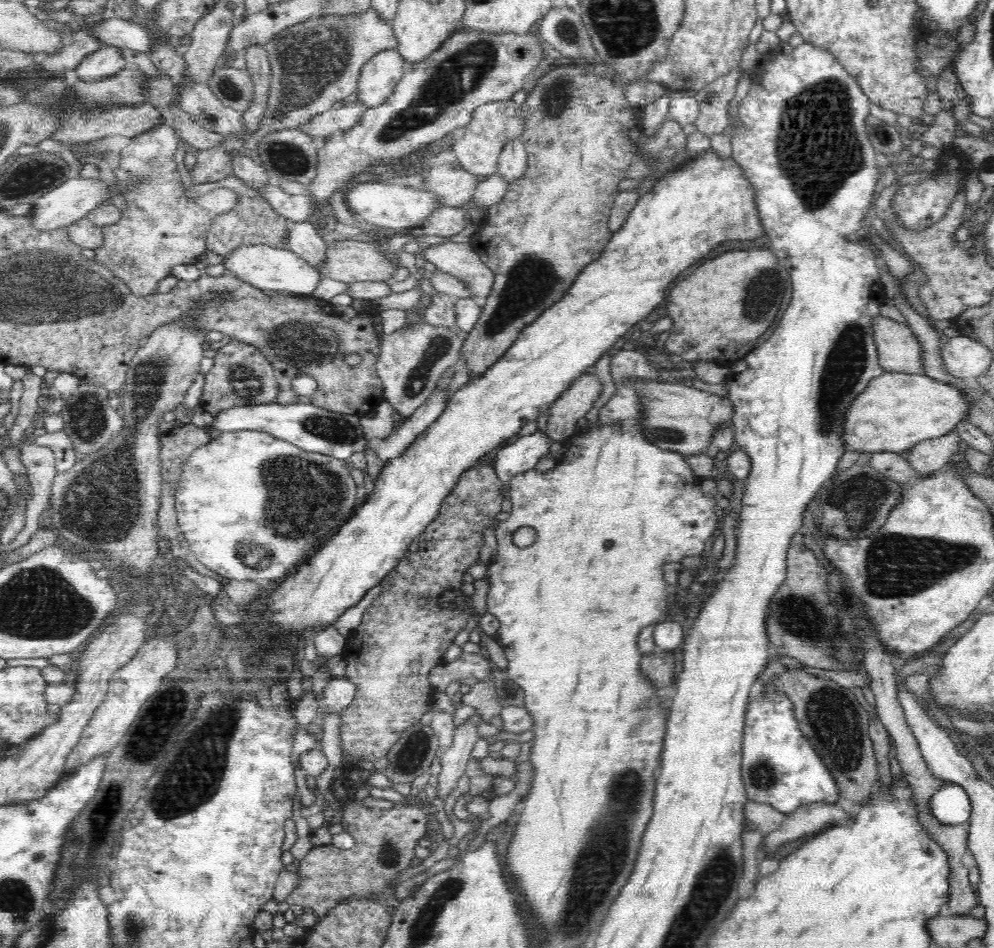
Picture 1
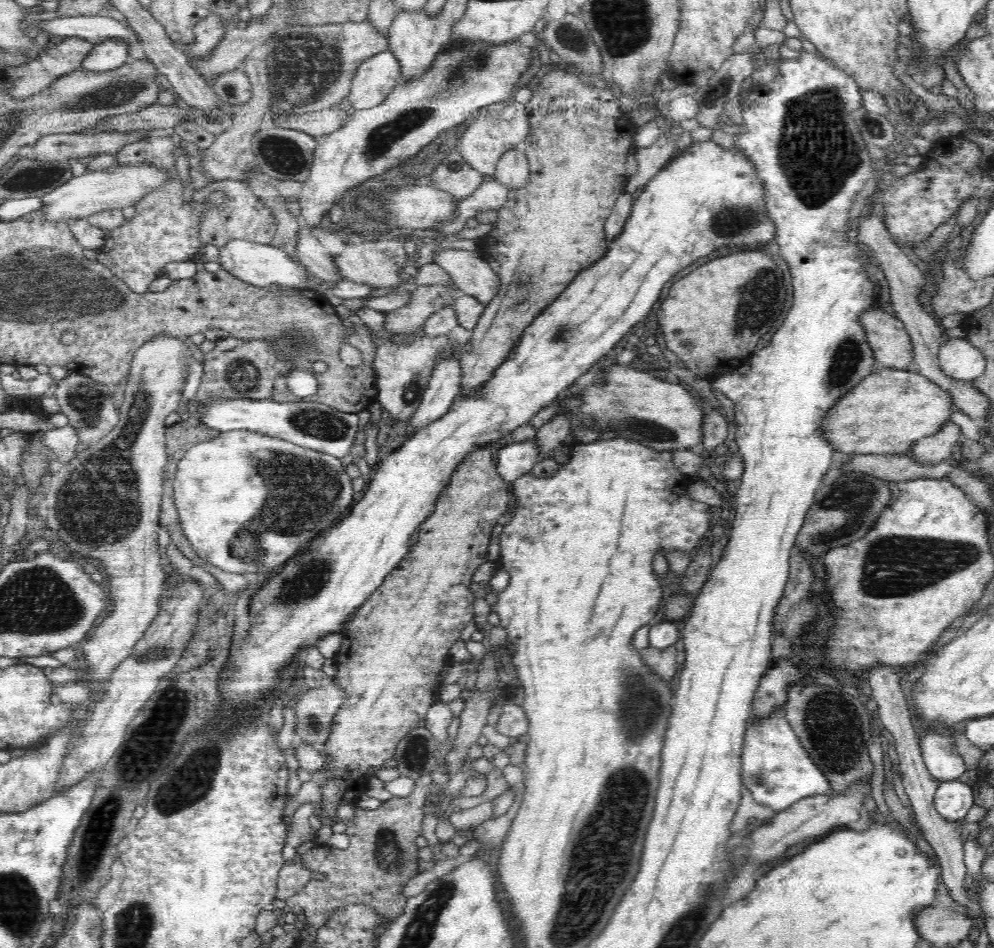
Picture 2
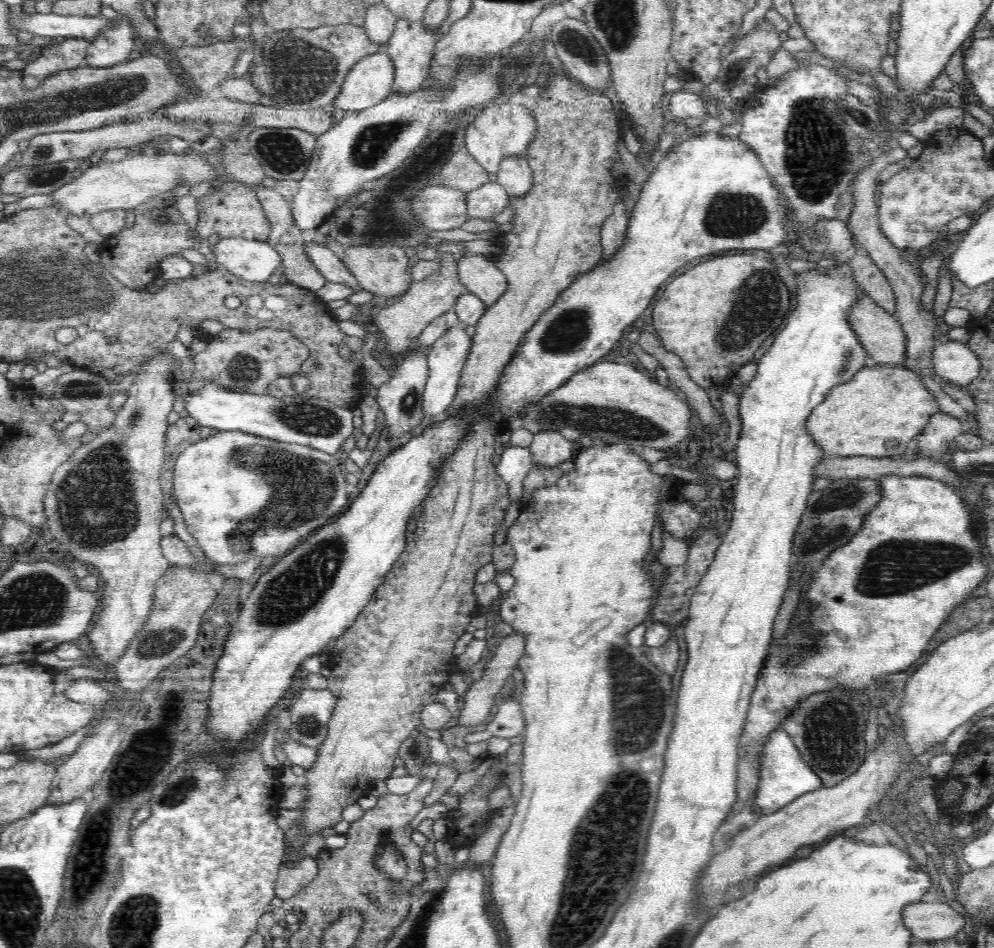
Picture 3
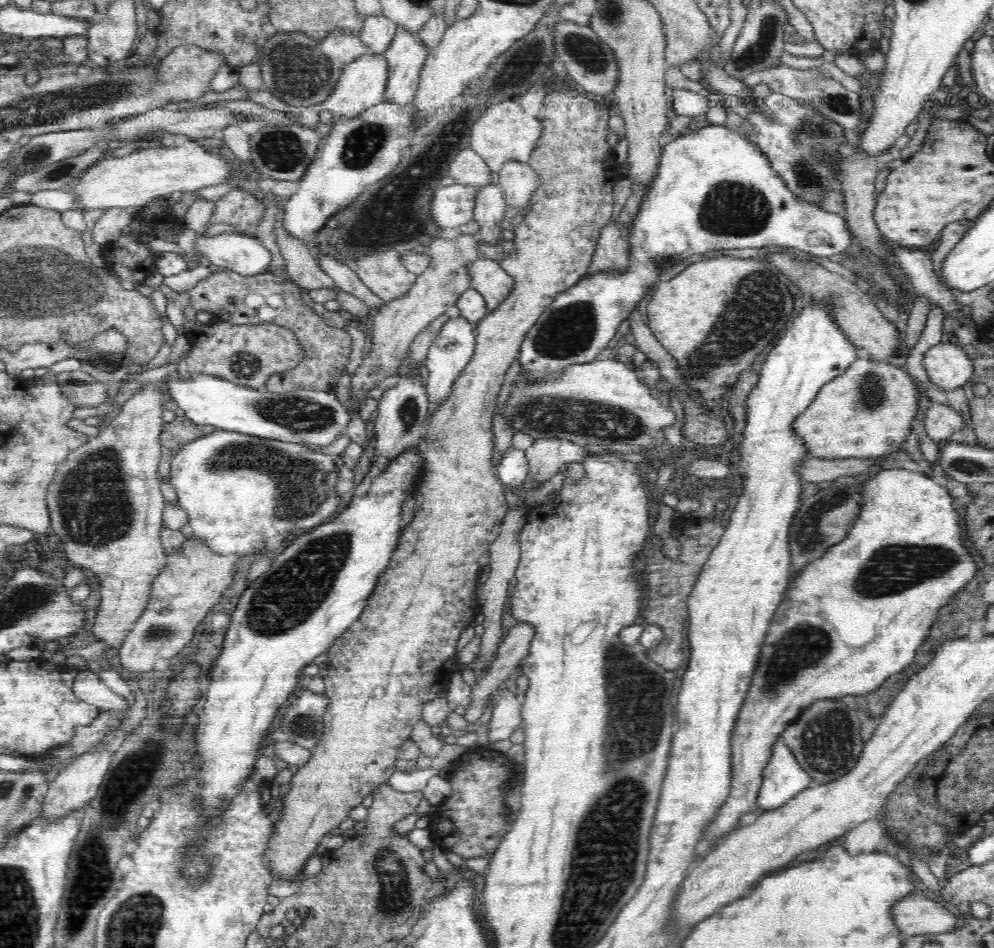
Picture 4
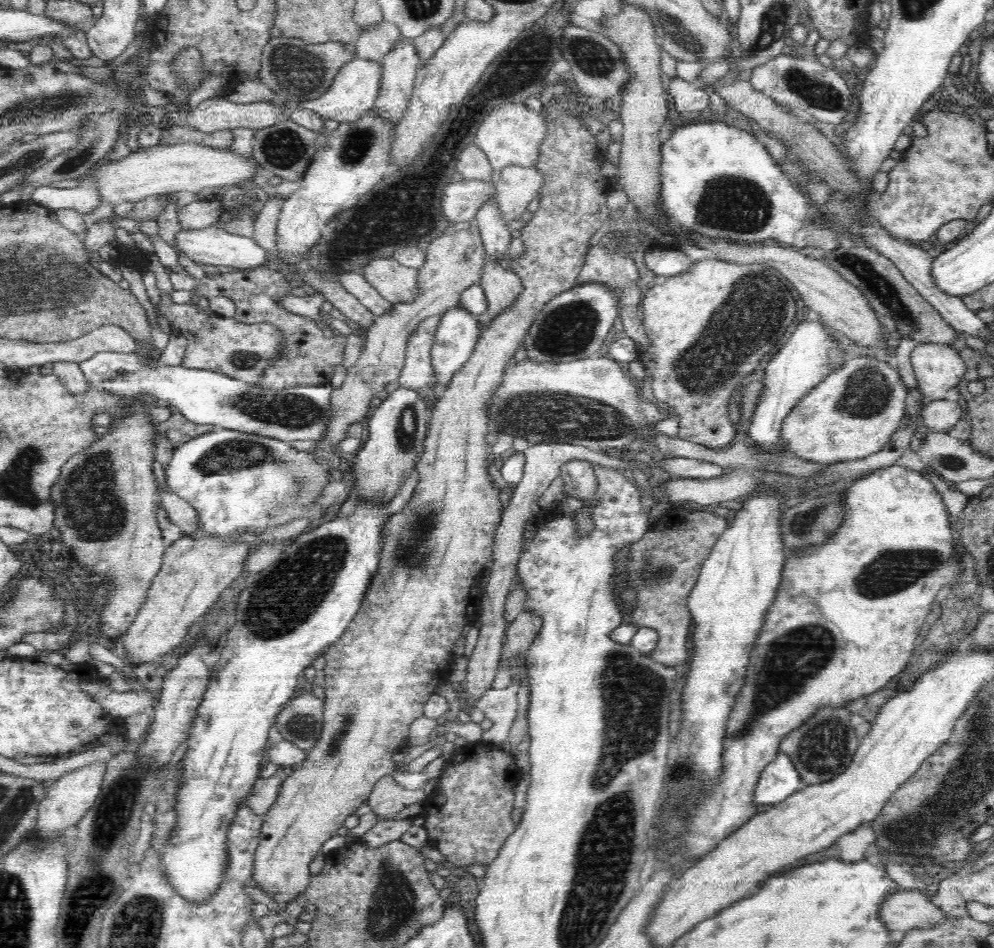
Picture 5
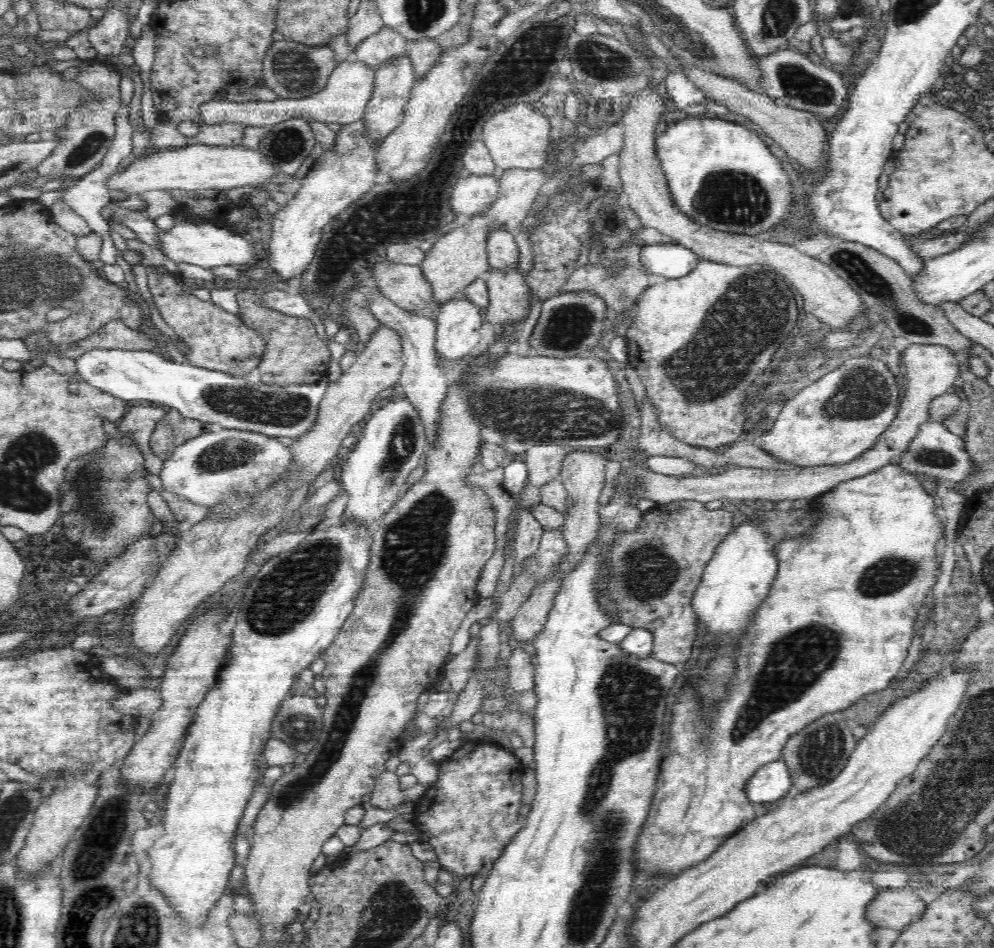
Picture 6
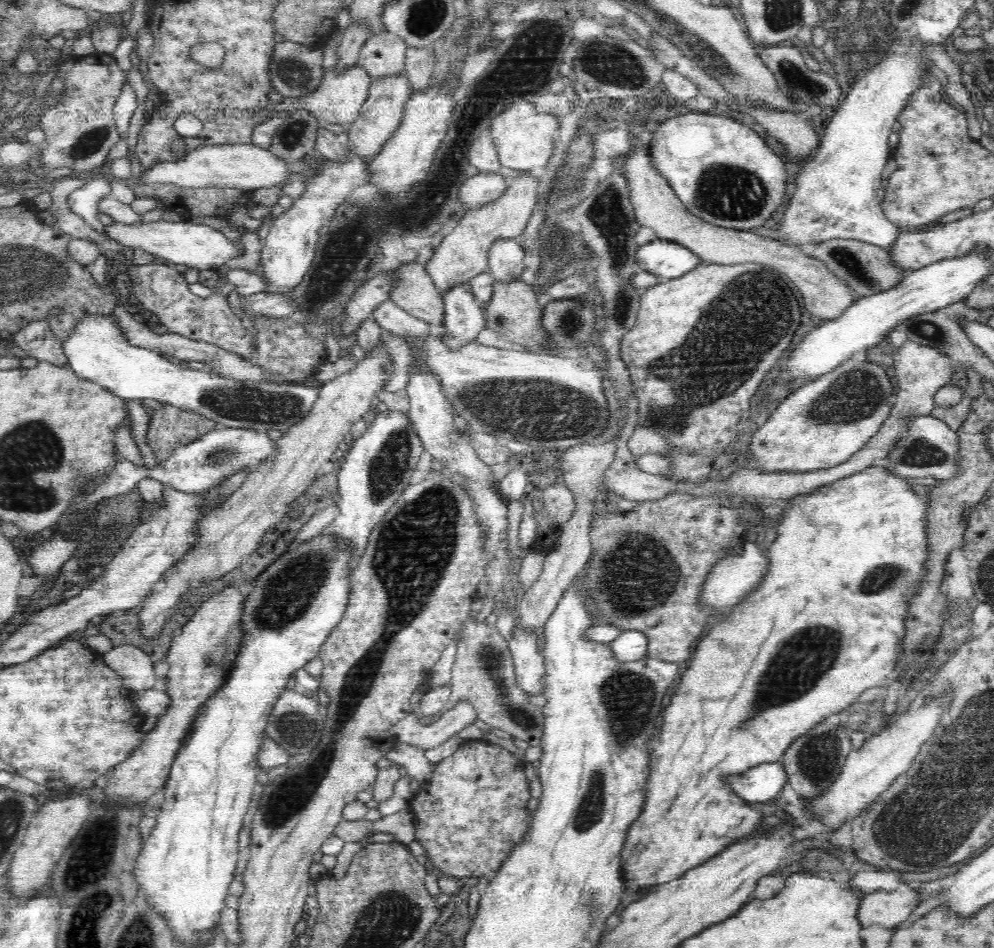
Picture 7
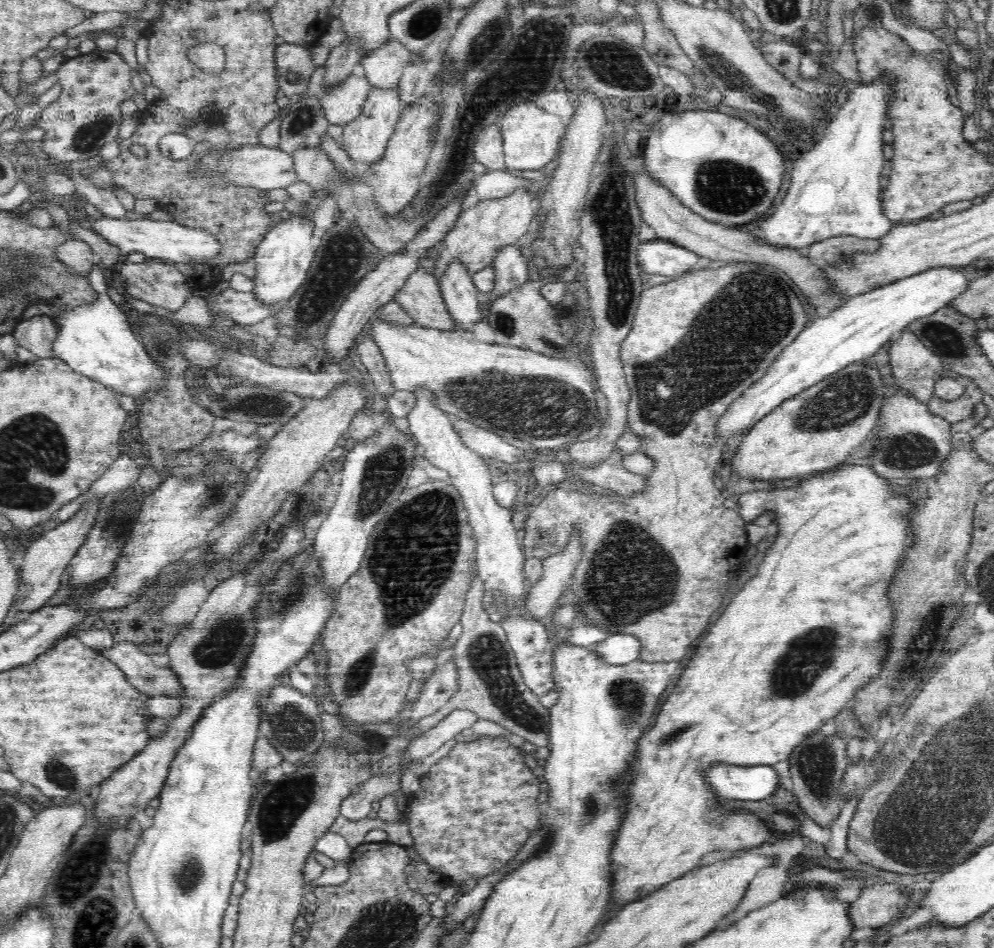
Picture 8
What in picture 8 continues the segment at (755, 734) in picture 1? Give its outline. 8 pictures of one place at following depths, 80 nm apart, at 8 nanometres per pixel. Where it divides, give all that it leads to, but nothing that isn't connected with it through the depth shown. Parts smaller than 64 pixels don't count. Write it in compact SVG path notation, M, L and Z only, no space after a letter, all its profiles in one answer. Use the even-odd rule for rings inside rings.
M717 762L705 771L707 782L722 798L765 800L779 788L779 776L770 765L738 767Z

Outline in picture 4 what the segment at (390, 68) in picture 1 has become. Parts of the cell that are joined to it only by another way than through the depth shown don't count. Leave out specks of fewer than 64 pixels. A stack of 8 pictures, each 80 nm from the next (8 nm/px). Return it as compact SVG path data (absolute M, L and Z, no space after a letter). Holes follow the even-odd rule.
M383 53L379 55L368 54L357 58L355 62L343 69L343 74L338 78L332 94L318 104L319 110L329 110L333 119L348 117L354 118L372 105L384 101L384 90L388 82L389 67Z

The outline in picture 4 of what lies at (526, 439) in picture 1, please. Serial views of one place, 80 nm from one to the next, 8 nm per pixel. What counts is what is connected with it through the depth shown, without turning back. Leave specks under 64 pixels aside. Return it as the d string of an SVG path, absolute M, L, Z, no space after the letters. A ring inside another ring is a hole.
M510 448L497 464L496 472L503 484L508 484L514 494L520 494L522 484L524 484L526 474L528 474L528 459L525 451Z

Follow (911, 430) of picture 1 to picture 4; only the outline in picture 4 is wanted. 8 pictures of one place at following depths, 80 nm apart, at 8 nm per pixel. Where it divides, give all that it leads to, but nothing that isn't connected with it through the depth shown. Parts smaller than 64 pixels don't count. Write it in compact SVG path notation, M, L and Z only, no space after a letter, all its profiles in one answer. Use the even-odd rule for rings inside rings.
M858 358L844 374L826 382L792 429L816 458L875 459L903 450L920 410L920 390L911 374L893 361Z

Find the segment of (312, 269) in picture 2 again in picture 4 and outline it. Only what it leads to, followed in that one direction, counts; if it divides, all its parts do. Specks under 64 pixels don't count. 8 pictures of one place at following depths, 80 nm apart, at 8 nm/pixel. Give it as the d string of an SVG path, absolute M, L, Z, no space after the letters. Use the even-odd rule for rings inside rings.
M318 253L317 257L314 258L322 268L322 271L334 280L338 289L342 289L342 291L364 300L364 303L372 310L379 311L387 305L387 302L382 301L380 297L374 295L374 293L360 281L358 275L356 275L349 266L345 266L344 263L340 263L332 256L328 256L324 253Z

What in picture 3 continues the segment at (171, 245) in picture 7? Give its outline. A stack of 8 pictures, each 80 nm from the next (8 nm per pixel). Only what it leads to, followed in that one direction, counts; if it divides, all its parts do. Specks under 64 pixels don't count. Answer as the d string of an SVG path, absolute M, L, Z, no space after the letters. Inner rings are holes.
M238 237L220 238L214 245L212 252L216 256L217 265L226 268L231 274L243 280L264 283L268 281L274 272L280 272L281 276L285 277L282 258L278 251L274 250L274 247L270 246L268 242L258 242L257 240Z

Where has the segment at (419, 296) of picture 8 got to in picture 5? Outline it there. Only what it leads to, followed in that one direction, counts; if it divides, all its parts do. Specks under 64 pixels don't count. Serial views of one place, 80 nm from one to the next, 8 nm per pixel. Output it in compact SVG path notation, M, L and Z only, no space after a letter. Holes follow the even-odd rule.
M376 258L364 266L364 279L390 304L408 304L418 296L419 270L402 266L394 258Z

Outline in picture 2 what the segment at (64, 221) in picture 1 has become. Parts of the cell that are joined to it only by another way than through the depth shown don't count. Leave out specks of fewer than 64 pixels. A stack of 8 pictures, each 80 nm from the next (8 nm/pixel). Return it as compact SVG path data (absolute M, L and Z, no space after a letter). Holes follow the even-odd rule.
M141 162L118 166L112 171L106 168L94 170L94 172L86 171L81 176L73 176L68 182L41 198L43 218L47 222L66 221L68 218L88 218L103 211L132 206L146 193L152 192L166 181L168 180L165 170L160 170L154 164L142 164Z

